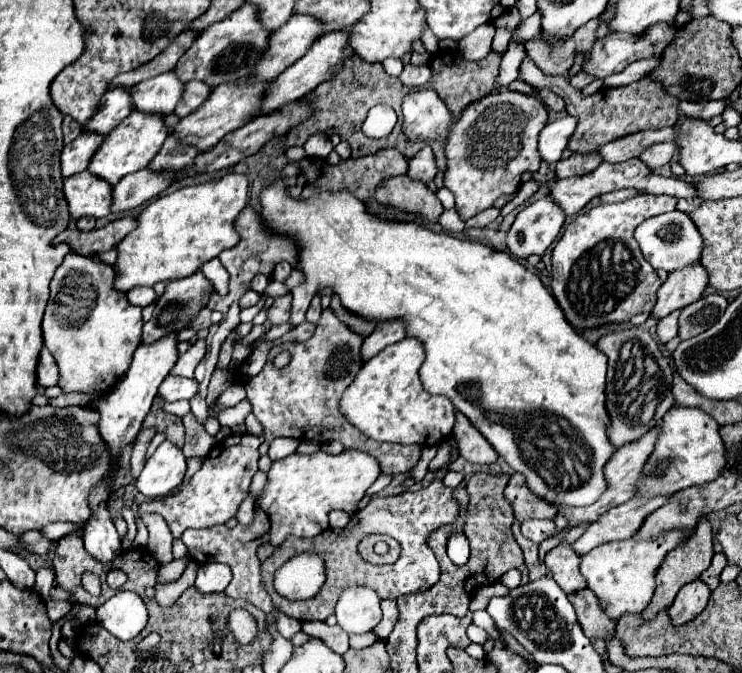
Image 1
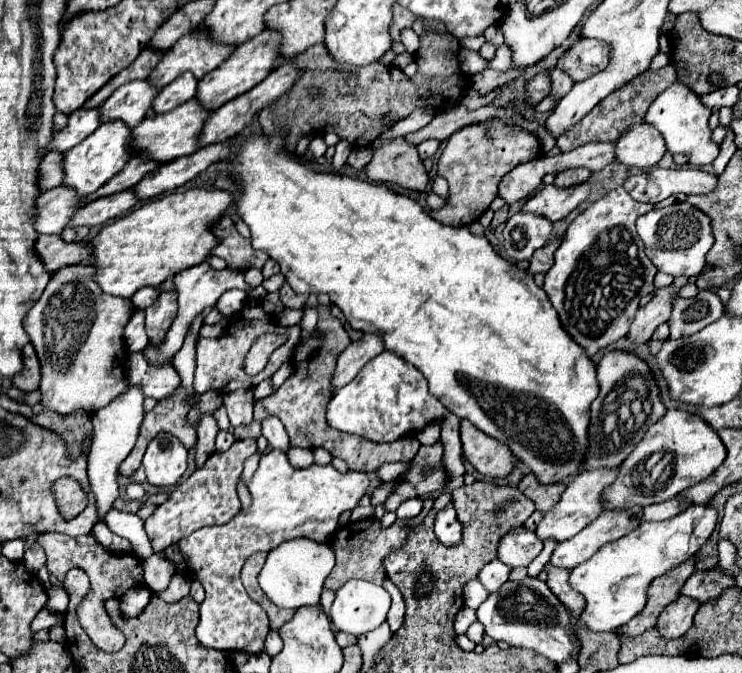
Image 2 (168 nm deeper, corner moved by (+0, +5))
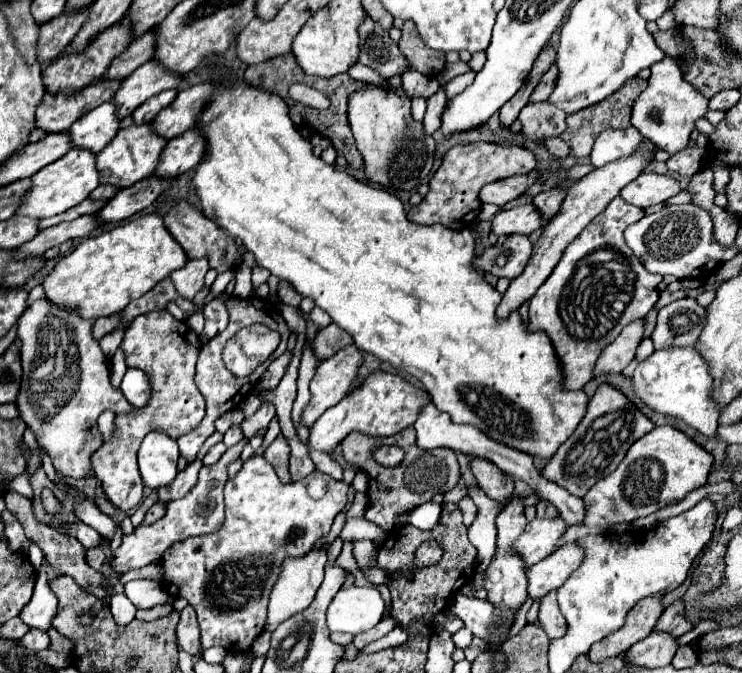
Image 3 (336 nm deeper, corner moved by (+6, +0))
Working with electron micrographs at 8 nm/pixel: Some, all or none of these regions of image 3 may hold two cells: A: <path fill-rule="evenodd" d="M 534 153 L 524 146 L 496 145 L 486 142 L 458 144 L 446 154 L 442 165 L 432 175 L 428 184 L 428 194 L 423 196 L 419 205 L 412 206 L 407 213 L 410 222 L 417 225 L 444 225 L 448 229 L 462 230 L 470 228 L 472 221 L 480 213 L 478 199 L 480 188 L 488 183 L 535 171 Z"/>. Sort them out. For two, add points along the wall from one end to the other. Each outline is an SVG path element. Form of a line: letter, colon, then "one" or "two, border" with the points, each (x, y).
A: one

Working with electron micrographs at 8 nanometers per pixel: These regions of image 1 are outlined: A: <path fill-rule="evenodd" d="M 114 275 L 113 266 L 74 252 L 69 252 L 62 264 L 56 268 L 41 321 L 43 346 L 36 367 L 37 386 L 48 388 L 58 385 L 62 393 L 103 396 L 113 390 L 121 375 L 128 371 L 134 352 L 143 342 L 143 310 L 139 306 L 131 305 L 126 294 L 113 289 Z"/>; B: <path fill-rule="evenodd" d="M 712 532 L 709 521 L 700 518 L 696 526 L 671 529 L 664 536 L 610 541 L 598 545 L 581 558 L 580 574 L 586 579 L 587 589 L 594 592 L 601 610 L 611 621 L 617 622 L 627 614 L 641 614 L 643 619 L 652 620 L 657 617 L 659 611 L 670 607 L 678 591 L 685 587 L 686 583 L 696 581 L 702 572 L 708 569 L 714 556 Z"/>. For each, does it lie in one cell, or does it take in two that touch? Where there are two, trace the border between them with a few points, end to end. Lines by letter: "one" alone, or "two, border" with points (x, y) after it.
A: two, border (43, 346), (51, 354), (57, 366), (57, 384)
B: two, border (695, 526), (692, 535), (678, 544), (658, 567), (654, 577), (653, 594), (641, 614)

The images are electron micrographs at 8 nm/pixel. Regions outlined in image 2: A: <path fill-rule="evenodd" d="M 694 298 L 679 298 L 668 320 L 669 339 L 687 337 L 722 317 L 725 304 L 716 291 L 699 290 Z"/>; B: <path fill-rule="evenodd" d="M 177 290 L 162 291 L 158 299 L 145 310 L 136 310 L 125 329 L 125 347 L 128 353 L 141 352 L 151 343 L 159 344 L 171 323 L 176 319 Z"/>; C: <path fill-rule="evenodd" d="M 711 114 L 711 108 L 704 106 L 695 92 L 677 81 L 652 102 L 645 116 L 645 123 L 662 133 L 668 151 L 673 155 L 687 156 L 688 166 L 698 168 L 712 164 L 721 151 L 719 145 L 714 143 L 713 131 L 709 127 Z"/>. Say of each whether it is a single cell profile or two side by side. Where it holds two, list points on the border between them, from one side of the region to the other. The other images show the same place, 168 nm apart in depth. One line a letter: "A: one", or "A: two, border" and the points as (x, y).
A: one
B: two, border (145, 310), (144, 329), (149, 342)
C: one

